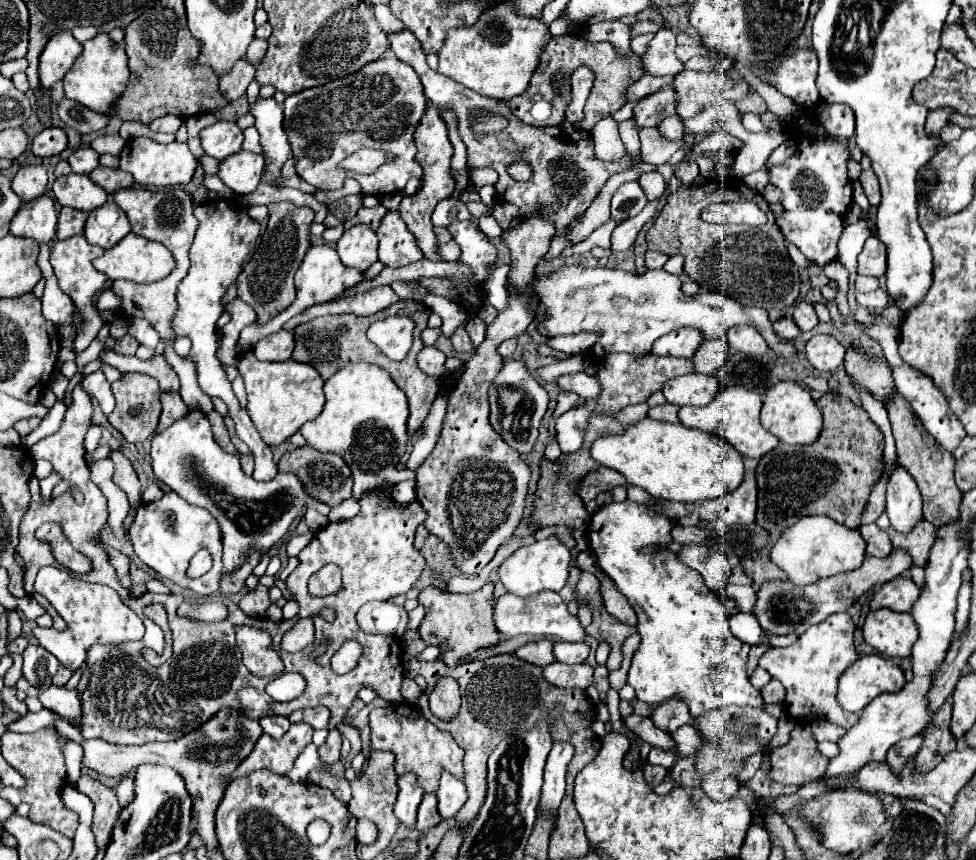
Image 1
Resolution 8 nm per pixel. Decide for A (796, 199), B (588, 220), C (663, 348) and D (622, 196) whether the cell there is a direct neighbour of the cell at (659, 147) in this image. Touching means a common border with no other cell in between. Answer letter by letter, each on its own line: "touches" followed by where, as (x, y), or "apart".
A: apart
B: touches (650, 163)
C: apart
D: apart

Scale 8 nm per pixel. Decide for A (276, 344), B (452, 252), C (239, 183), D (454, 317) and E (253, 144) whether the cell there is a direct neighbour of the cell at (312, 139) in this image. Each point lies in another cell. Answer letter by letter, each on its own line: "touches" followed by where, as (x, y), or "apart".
A: apart
B: apart
C: apart
D: apart
E: apart

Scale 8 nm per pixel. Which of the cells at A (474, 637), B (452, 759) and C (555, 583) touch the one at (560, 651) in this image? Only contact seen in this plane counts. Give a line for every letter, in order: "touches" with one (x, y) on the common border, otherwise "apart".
A: apart
B: apart
C: apart

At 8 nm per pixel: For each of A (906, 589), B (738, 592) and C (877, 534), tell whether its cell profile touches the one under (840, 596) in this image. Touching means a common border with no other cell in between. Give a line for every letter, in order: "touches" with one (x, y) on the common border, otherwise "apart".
A: touches (888, 581)
B: touches (756, 600)
C: touches (879, 557)

